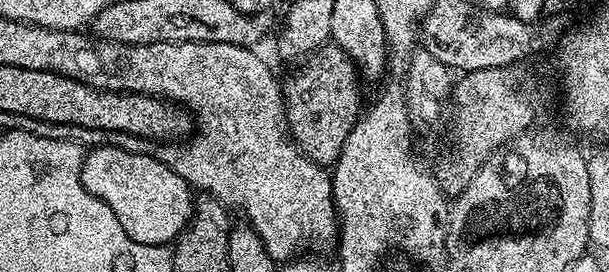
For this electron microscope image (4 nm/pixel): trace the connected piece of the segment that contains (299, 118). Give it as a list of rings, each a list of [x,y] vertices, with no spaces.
[[[332,42],[316,48],[301,66],[302,68],[283,84],[289,134],[293,143],[309,159],[322,166],[332,166],[337,163],[343,150],[343,142],[347,142],[347,134],[351,134],[357,117],[363,111],[362,81],[352,58],[338,44]]]

